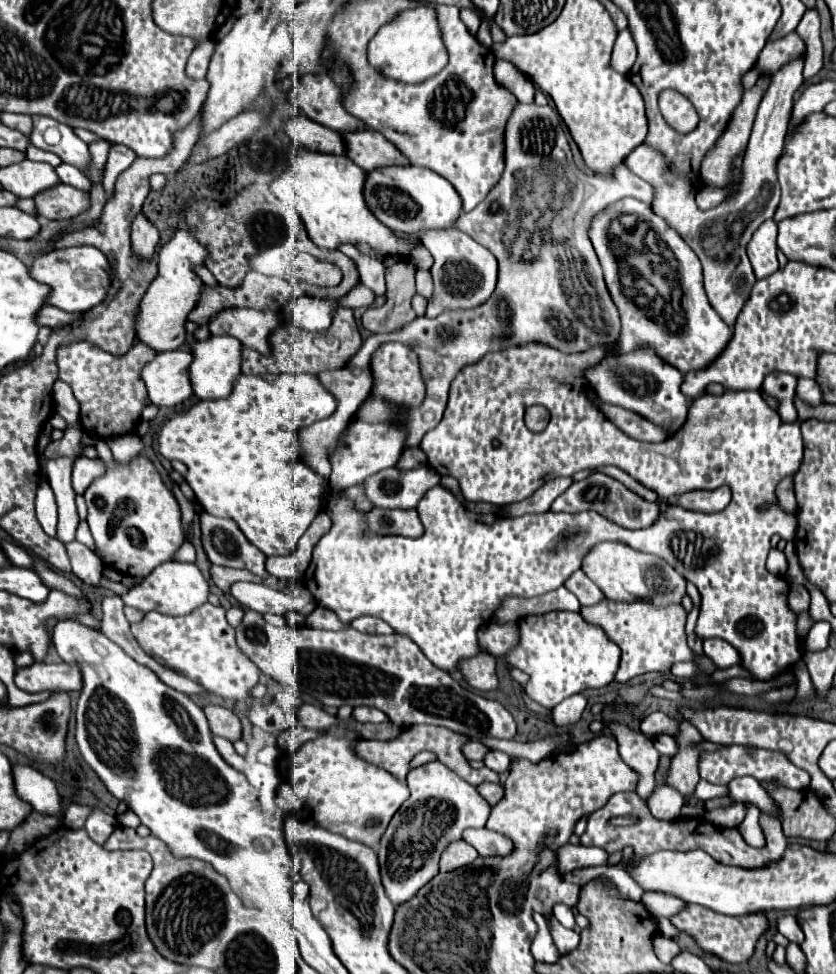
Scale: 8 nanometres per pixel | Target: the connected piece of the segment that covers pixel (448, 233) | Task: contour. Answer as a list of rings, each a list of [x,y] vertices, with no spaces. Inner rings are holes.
[[[460,229],[426,231],[422,235],[422,241],[424,241],[424,247],[434,257],[434,267],[430,271],[434,277],[434,293],[428,299],[426,317],[436,317],[440,313],[454,311],[456,303],[472,303],[472,309],[474,309],[488,301],[488,297],[496,289],[498,263],[496,263],[496,257],[486,247],[476,243],[472,237],[468,237]]]

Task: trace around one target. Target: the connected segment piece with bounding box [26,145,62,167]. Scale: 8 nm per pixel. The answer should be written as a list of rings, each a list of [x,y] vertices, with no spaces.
[[[28,145],[26,149],[26,155],[30,161],[42,161],[42,163],[50,163],[52,167],[58,167],[62,161],[58,161],[58,157],[54,157],[54,153],[48,153],[48,151],[42,151],[34,145]]]

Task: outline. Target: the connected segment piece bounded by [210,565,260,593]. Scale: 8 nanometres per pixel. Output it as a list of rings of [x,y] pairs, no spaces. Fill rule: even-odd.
[[[212,565],[210,575],[212,575],[212,581],[214,581],[224,593],[228,593],[232,583],[236,583],[236,581],[260,581],[258,577],[246,573],[244,569],[230,569],[230,567],[220,567],[220,565]]]

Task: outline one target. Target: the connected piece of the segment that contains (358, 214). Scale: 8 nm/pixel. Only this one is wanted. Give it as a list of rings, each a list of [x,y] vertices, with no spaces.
[[[298,149],[292,155],[290,169],[272,183],[272,193],[278,199],[288,201],[302,217],[310,241],[320,249],[338,251],[340,245],[368,245],[370,257],[402,257],[408,259],[410,253],[422,245],[420,237],[404,239],[398,237],[392,229],[382,225],[368,209],[364,201],[364,183],[366,173],[358,169],[348,157],[310,153],[308,149]]]

